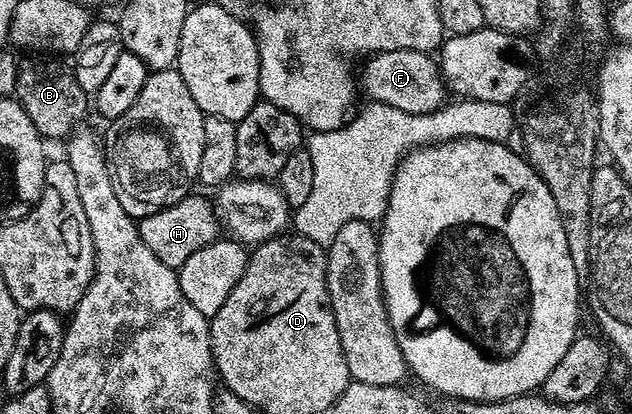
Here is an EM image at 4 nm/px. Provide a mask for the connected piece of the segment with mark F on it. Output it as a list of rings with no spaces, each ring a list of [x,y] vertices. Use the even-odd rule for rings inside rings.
[[[388,50],[366,57],[364,62],[365,67],[359,70],[359,86],[368,101],[391,104],[391,108],[416,114],[430,114],[446,105],[447,83],[438,59],[432,53],[424,50]]]

